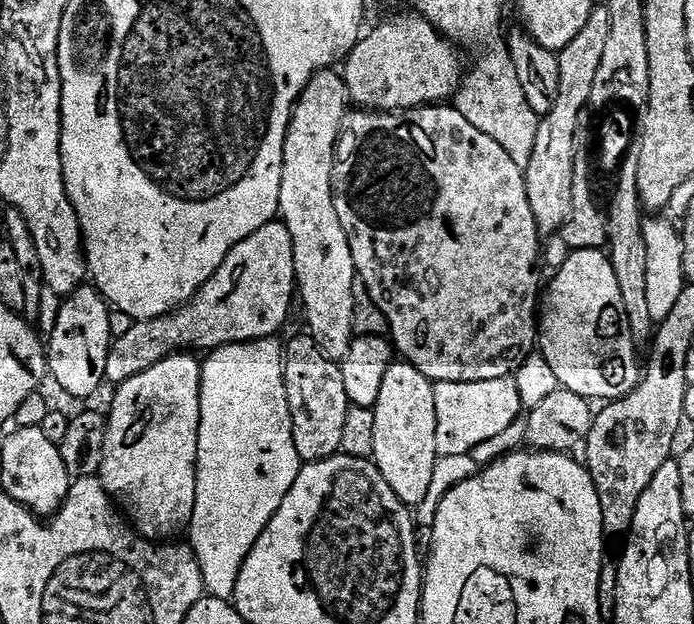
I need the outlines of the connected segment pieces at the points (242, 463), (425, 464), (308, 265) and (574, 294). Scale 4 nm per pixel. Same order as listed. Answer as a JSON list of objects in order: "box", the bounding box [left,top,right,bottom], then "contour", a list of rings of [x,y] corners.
[{"box":[190,338,302,601],"contour":[[[276,338],[266,340],[251,340],[241,344],[227,344],[221,348],[213,348],[207,353],[208,357],[203,357],[200,373],[202,382],[200,383],[200,429],[198,430],[198,462],[196,463],[196,501],[194,502],[194,514],[190,525],[190,543],[192,553],[198,558],[198,566],[202,570],[204,579],[204,590],[207,595],[219,600],[231,601],[234,590],[238,586],[238,574],[242,570],[242,562],[246,562],[246,554],[258,542],[262,530],[278,514],[282,506],[282,498],[290,494],[294,486],[294,478],[298,478],[302,461],[298,450],[294,446],[294,434],[292,433],[292,419],[290,418],[290,406],[286,398],[286,386],[284,385],[284,344]]]},{"box":[371,362,438,506],"contour":[[[393,362],[386,370],[382,391],[374,409],[374,450],[371,459],[386,478],[386,486],[402,503],[417,506],[429,493],[433,477],[438,434],[438,414],[434,410],[434,384],[407,362]]]},{"box":[280,70,357,361],"contour":[[[336,70],[316,72],[302,90],[296,109],[292,111],[292,121],[286,134],[284,147],[284,165],[282,166],[282,194],[280,195],[280,211],[282,223],[290,230],[290,238],[294,242],[294,266],[299,299],[304,299],[304,312],[308,315],[310,334],[318,342],[321,350],[334,361],[346,358],[350,350],[354,333],[354,282],[357,280],[354,258],[350,254],[350,242],[346,238],[346,230],[342,230],[342,222],[338,222],[338,210],[334,210],[332,197],[332,171],[334,170],[334,154],[336,143],[340,137],[340,127],[344,117],[350,111],[348,87],[343,75]]]},{"box":[538,248,642,402],"contour":[[[577,248],[569,251],[566,262],[561,268],[555,269],[553,276],[556,277],[549,284],[547,281],[542,292],[542,315],[538,320],[538,348],[546,358],[546,362],[550,362],[550,370],[554,370],[554,378],[558,378],[561,388],[570,390],[590,402],[597,402],[596,400],[611,402],[629,396],[642,379],[642,356],[636,353],[638,345],[632,333],[630,322],[626,318],[626,305],[622,302],[622,289],[618,287],[618,278],[614,278],[614,266],[608,261],[607,251],[598,248]]]}]

